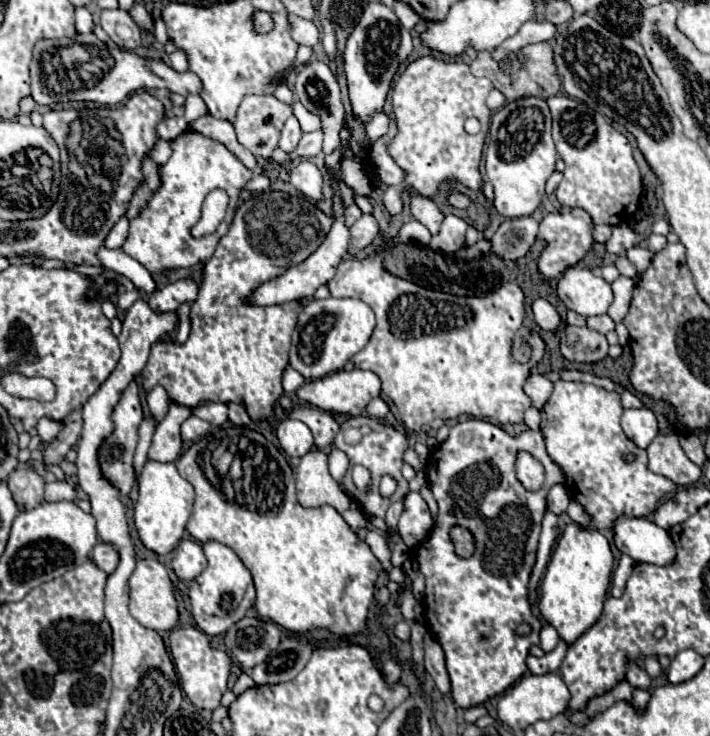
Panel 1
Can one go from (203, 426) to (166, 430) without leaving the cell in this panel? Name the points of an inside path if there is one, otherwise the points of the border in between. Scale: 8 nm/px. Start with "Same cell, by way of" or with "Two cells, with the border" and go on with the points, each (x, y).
Two cells, with the border (182, 441), (180, 434), (181, 425), (183, 424), (183, 421), (185, 419), (188, 419), (192, 414)

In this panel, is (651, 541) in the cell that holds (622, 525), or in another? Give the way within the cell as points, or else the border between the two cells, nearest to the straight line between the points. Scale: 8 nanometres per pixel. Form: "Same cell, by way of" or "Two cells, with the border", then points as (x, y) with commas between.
Same cell, by way of (638, 541)

